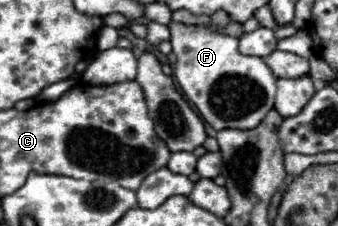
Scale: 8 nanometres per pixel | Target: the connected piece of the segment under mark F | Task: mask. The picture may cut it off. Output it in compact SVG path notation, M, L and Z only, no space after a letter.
M170 22L170 44L172 52L178 60L173 65L173 76L186 98L198 108L200 116L218 132L224 128L234 130L252 130L256 128L264 116L274 108L276 94L276 78L266 62L258 56L242 56L238 52L238 38L212 34L206 26L186 26L178 22Z

